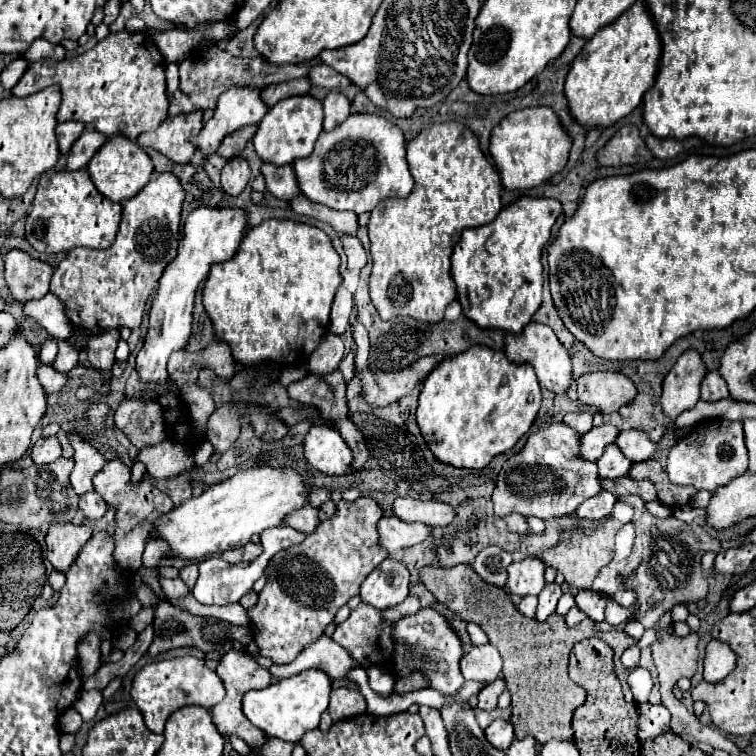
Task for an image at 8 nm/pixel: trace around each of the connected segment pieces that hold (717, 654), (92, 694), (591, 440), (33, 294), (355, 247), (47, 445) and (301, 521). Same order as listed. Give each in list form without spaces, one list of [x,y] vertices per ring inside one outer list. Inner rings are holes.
[[[709,641],[705,652],[705,681],[724,679],[735,669],[735,651],[723,641]]]
[[[83,689],[83,691],[79,691],[73,707],[81,713],[83,721],[89,721],[95,717],[101,703],[103,703],[103,693],[99,689],[91,689],[91,691]]]
[[[605,423],[601,427],[593,427],[589,433],[583,435],[583,441],[581,441],[583,457],[587,457],[589,461],[597,461],[603,455],[605,447],[615,443],[619,433],[621,431],[613,423]]]
[[[9,251],[5,255],[5,281],[17,301],[39,299],[49,293],[53,267],[37,261],[23,251]]]
[[[341,235],[341,243],[345,249],[345,255],[349,259],[349,269],[363,269],[367,263],[367,255],[365,249],[361,245],[361,241],[355,235]]]
[[[45,437],[45,439],[39,439],[35,445],[33,445],[33,461],[37,465],[47,465],[55,459],[59,459],[61,455],[61,445],[57,441],[57,437]]]
[[[303,505],[301,509],[297,509],[297,513],[291,511],[291,513],[283,519],[283,525],[301,529],[301,531],[305,531],[307,535],[315,531],[315,525],[317,525],[317,523],[319,523],[319,519],[317,519],[317,507],[313,507],[313,505]]]

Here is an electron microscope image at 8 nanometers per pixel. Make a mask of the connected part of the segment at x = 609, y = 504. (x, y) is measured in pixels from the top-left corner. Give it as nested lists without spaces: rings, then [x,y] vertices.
[[[603,491],[587,501],[583,501],[577,511],[575,511],[575,517],[579,521],[599,521],[603,517],[607,517],[611,511],[613,511],[613,505],[615,505],[615,497],[609,493],[609,491]]]

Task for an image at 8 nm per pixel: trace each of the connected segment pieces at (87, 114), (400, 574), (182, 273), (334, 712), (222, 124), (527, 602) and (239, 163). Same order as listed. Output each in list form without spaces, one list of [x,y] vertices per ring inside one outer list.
[[[117,31],[107,35],[99,41],[93,49],[67,57],[63,61],[37,61],[29,63],[23,79],[15,85],[15,97],[29,97],[49,85],[61,87],[61,107],[57,113],[57,121],[81,121],[105,135],[123,135],[135,141],[137,137],[147,131],[155,130],[159,123],[167,117],[167,83],[165,83],[165,59],[157,45],[151,43],[147,33],[129,33]]]
[[[383,559],[361,585],[361,599],[381,611],[395,607],[409,595],[409,569],[395,559]]]
[[[199,207],[189,213],[185,221],[183,241],[179,245],[179,255],[163,271],[157,295],[151,301],[149,327],[143,347],[137,353],[137,365],[135,365],[135,371],[143,383],[157,383],[157,385],[171,383],[167,373],[167,361],[171,353],[183,351],[189,343],[195,291],[199,283],[207,279],[211,265],[229,261],[235,255],[237,245],[241,243],[245,231],[247,231],[247,219],[243,217],[241,209]]]
[[[345,687],[331,691],[329,713],[331,713],[333,721],[355,717],[363,711],[365,711],[365,697],[361,695],[361,691],[357,691],[357,689],[353,691],[353,689],[345,689]]]
[[[229,89],[219,97],[213,117],[205,123],[199,135],[191,139],[197,151],[205,157],[215,155],[221,141],[233,131],[259,123],[267,113],[267,107],[261,103],[259,89]]]
[[[533,595],[523,597],[523,601],[517,605],[517,609],[519,609],[525,617],[535,617],[535,611],[537,611],[537,597],[533,597]]]
[[[243,157],[231,159],[221,169],[221,189],[231,197],[237,197],[247,187],[249,179],[251,179],[251,169]]]

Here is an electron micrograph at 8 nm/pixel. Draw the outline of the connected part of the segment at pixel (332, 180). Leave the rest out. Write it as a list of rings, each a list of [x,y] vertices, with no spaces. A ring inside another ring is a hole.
[[[355,113],[331,133],[323,131],[313,153],[297,159],[293,169],[301,193],[311,201],[357,215],[373,211],[383,199],[407,197],[413,189],[413,177],[405,161],[403,131],[377,113]]]

